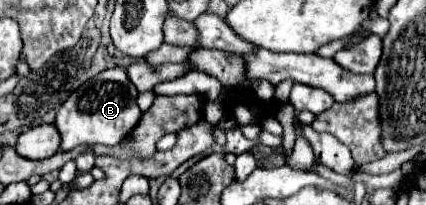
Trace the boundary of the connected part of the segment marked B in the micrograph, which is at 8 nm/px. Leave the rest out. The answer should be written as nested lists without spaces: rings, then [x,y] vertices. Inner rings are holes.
[[[106,69],[80,85],[58,109],[56,113],[56,129],[62,137],[60,149],[74,151],[78,147],[114,147],[126,139],[134,127],[138,125],[142,111],[136,103],[138,91],[134,83],[128,79],[124,69]]]

